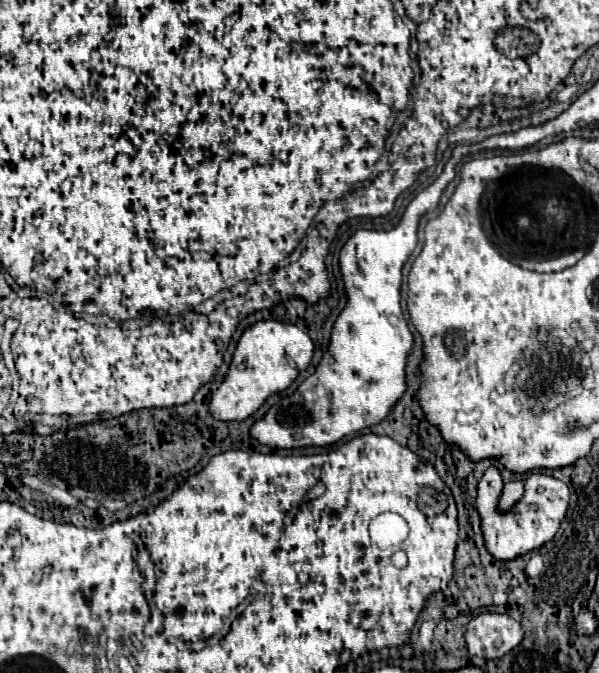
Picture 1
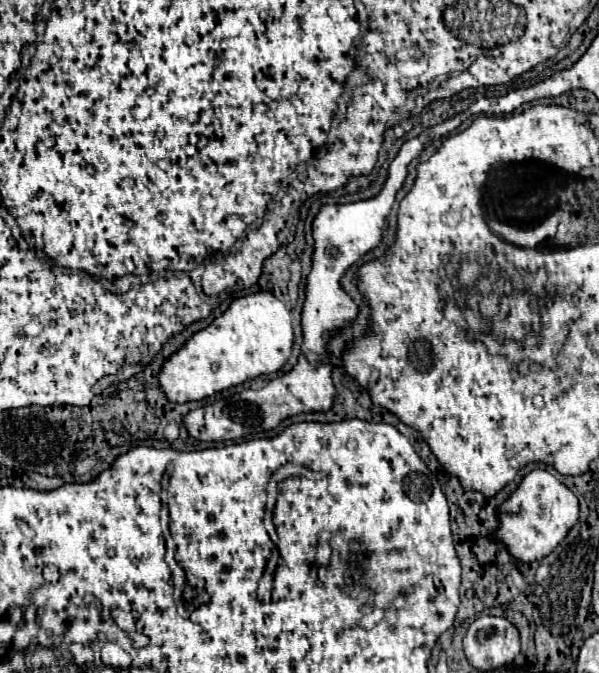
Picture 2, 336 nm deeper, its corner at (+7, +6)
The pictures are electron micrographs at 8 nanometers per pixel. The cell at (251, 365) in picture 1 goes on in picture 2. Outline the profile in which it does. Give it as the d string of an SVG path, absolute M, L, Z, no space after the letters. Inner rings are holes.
M269 291L235 299L229 309L177 349L159 369L159 387L173 403L199 401L213 391L241 385L259 375L281 369L293 347L291 311Z

